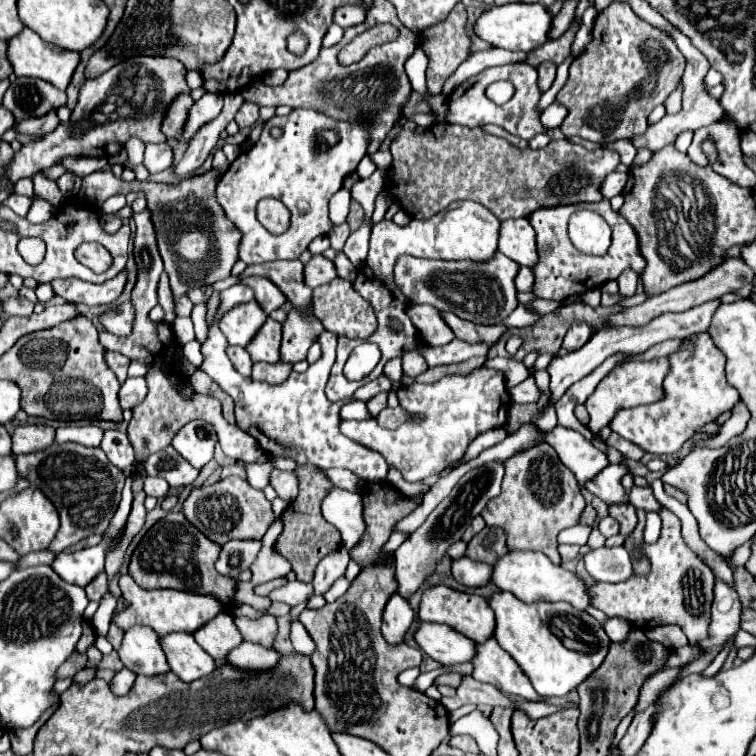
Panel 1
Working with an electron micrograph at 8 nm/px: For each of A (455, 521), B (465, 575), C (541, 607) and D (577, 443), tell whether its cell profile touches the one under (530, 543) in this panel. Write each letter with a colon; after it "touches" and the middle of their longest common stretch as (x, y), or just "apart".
A: touches (500, 490)
B: apart
C: apart
D: touches (562, 463)

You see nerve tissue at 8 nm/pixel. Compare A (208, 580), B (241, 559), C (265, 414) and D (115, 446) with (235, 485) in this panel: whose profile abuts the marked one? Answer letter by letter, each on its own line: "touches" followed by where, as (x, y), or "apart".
A: touches (200, 530)
B: touches (241, 539)
C: apart
D: apart

